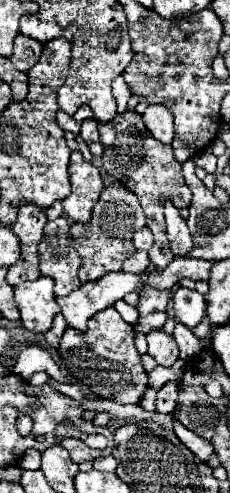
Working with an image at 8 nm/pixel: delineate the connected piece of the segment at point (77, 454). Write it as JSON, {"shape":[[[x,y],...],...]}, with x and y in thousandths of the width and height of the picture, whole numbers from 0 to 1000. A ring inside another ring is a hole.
{"shape":[[[274,892],[265,905],[300,917],[300,925],[326,941],[352,941],[370,933],[413,933],[422,925],[465,921],[465,913],[404,913],[387,905],[370,905],[352,892]]]}

